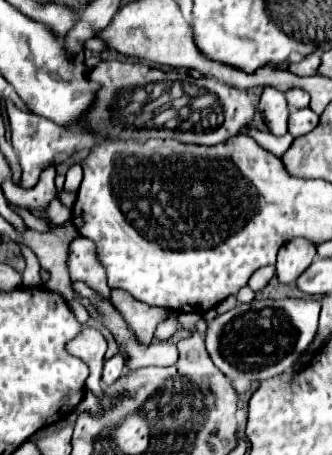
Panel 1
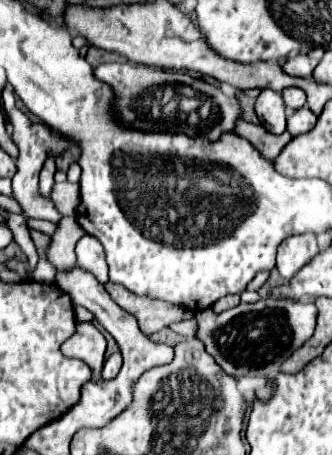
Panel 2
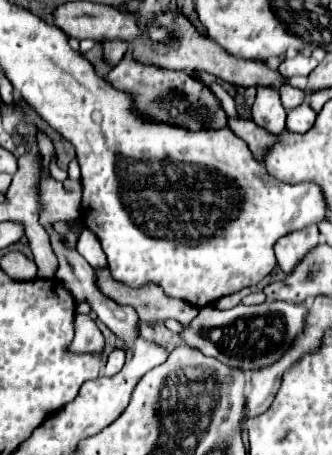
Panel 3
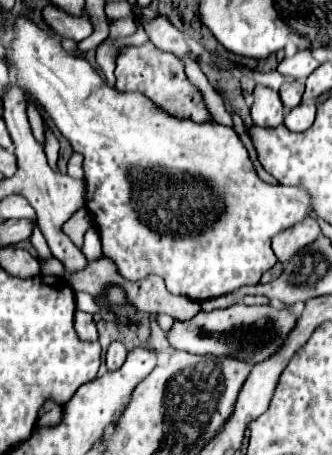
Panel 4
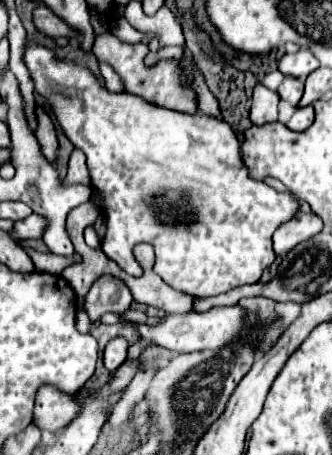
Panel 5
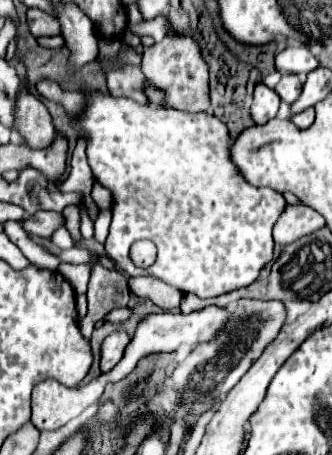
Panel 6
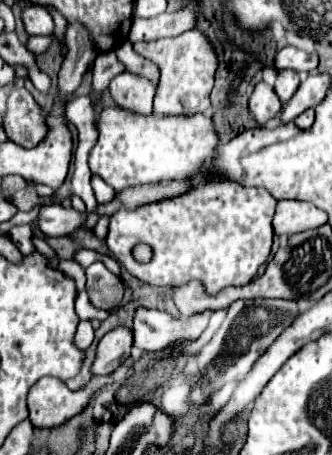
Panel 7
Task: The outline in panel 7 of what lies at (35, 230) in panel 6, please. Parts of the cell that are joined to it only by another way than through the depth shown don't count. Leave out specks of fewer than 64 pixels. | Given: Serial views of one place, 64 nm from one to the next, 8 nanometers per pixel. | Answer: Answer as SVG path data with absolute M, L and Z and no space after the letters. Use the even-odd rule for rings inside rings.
M62 204L44 206L38 214L38 228L46 236L68 236L78 230L88 218L88 212L78 212L74 208L64 208Z

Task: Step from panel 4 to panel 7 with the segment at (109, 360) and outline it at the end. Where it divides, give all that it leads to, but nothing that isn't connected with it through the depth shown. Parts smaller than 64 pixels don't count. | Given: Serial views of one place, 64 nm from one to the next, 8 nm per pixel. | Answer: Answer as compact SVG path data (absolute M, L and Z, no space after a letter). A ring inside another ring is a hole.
M116 326L98 342L96 360L92 364L94 376L112 374L120 364L124 364L132 356L132 330L126 326Z

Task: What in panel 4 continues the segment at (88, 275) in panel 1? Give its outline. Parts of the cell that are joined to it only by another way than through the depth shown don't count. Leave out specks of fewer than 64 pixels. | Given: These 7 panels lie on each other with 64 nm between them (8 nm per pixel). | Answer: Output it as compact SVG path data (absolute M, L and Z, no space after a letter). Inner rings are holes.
M90 228L86 232L82 252L84 252L86 258L98 258L98 256L102 256L102 250L100 250L100 234L98 234L96 228Z

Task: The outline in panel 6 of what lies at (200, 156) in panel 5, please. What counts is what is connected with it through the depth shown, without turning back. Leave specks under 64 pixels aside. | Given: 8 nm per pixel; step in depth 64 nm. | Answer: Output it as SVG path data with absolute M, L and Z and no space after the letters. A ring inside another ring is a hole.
M90 92L86 98L88 106L72 124L88 132L88 164L94 178L114 196L112 224L104 248L116 268L130 276L154 276L180 292L194 292L200 298L250 286L272 260L272 226L284 210L286 200L282 194L272 192L272 188L250 186L236 172L228 156L228 142L232 138L226 126L208 112L188 114L162 106L154 108L152 104L138 104L100 92ZM136 240L152 240L156 244L158 256L152 266L138 268L130 260L128 252Z

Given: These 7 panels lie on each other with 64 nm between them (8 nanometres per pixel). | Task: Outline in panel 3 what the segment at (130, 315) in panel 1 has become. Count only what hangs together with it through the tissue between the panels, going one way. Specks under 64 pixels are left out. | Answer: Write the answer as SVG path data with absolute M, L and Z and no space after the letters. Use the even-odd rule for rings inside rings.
M96 268L94 272L96 272L96 286L100 288L100 292L104 292L104 296L120 304L128 304L136 308L142 322L174 318L180 324L188 324L198 314L196 306L190 306L184 300L166 296L158 284L144 284L142 288L128 288L122 282L116 282L110 276L108 268Z

